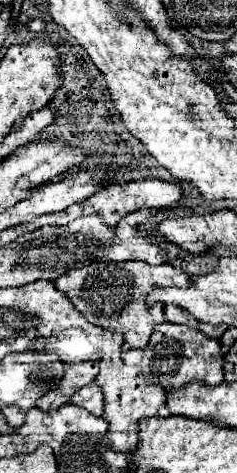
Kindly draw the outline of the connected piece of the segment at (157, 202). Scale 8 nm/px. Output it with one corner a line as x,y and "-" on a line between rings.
149,178
149,180
137,180
137,182
129,182
129,184
112,184
107,188
103,188
94,195
90,196
81,203
73,204
66,210
44,214
36,217
32,223
26,224
27,230
33,231
41,226
63,226
70,221
88,215
98,215
105,219
106,223
111,226
117,225
119,220
127,214
127,212
135,212
141,208
159,208
159,206
171,206
173,202
177,202
181,198
183,190
177,184
159,180
159,178

